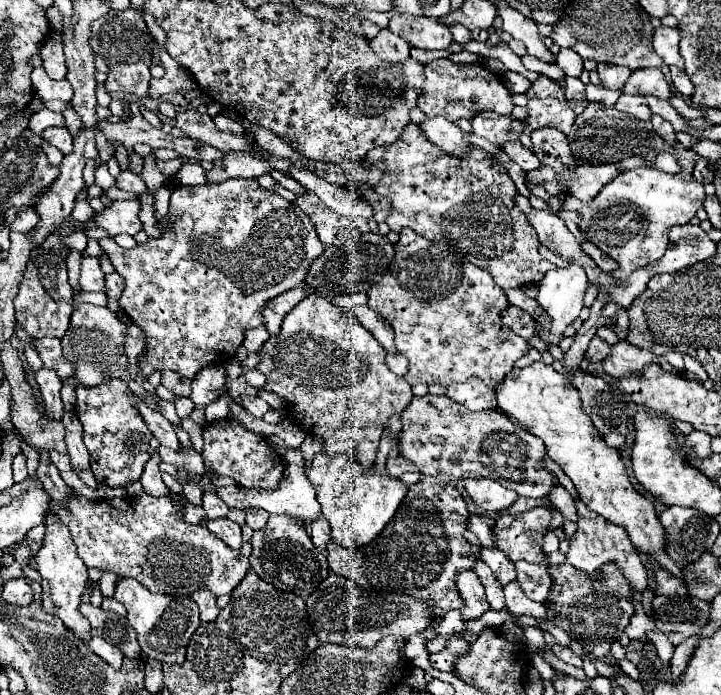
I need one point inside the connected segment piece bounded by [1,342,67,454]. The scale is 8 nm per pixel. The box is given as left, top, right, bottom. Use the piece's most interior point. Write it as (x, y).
(40, 433)

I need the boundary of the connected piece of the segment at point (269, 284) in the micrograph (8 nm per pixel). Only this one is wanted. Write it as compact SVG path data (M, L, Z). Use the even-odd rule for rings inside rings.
M235 178L235 180L225 180L225 182L221 182L221 184L205 184L205 186L179 186L173 194L171 194L171 202L169 202L169 214L167 214L167 220L173 224L173 232L163 232L163 236L161 238L149 238L149 242L147 244L139 244L139 246L135 246L135 248L131 248L131 250L127 250L127 248L121 248L121 246L117 246L115 244L115 240L113 238L101 238L99 240L99 244L103 246L103 250L107 252L107 256L109 256L109 260L111 260L111 264L115 266L115 270L119 270L119 274L125 278L125 288L123 288L123 292L121 292L121 296L119 296L119 306L129 314L129 318L133 320L133 324L135 326L139 326L143 332L145 332L145 338L147 338L147 346L145 346L145 350L147 350L147 360L145 360L145 370L147 372L151 372L153 368L159 368L159 370L175 370L175 372L179 372L179 374L183 374L183 376L187 376L187 378L193 378L203 366L207 366L207 364L227 364L233 356L235 356L235 352L237 352L237 348L243 344L243 338L245 338L245 330L249 330L249 328L259 328L259 326L263 326L265 324L265 320L263 320L263 314L261 314L261 310L263 310L263 306L271 300L271 298L275 298L275 296L279 296L279 294L283 294L283 292L287 292L287 290L291 290L291 288L295 288L297 284L301 284L303 280L305 280L305 276L307 276L307 266L311 266L311 262L315 260L315 258L319 258L319 254L323 252L321 250L321 242L319 242L319 238L317 238L317 234L315 234L315 224L307 218L307 214L303 214L303 210L299 210L299 206L295 206L293 202L289 202L289 200L285 200L285 198L281 198L279 194L275 194L275 192L271 192L271 190L267 190L267 188L261 188L259 186L259 182L257 180L243 180L243 178Z

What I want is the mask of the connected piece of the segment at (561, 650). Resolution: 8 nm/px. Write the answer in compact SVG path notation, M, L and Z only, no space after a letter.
M555 644L553 648L551 648L553 652L555 652L555 656L557 658L561 658L563 662L567 662L567 664L573 664L573 666L577 666L577 668L581 668L581 664L583 664L583 660L581 660L581 656L577 656L569 646L561 646L561 644Z

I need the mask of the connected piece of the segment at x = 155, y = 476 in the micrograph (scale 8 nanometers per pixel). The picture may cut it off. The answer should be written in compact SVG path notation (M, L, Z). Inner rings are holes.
M157 452L151 454L149 462L145 464L145 472L141 476L141 484L143 484L143 490L155 498L159 496L167 496L175 502L175 508L181 510L181 496L177 496L175 492L171 492L163 480L161 480L161 470L159 470L159 464L161 464L161 456Z

